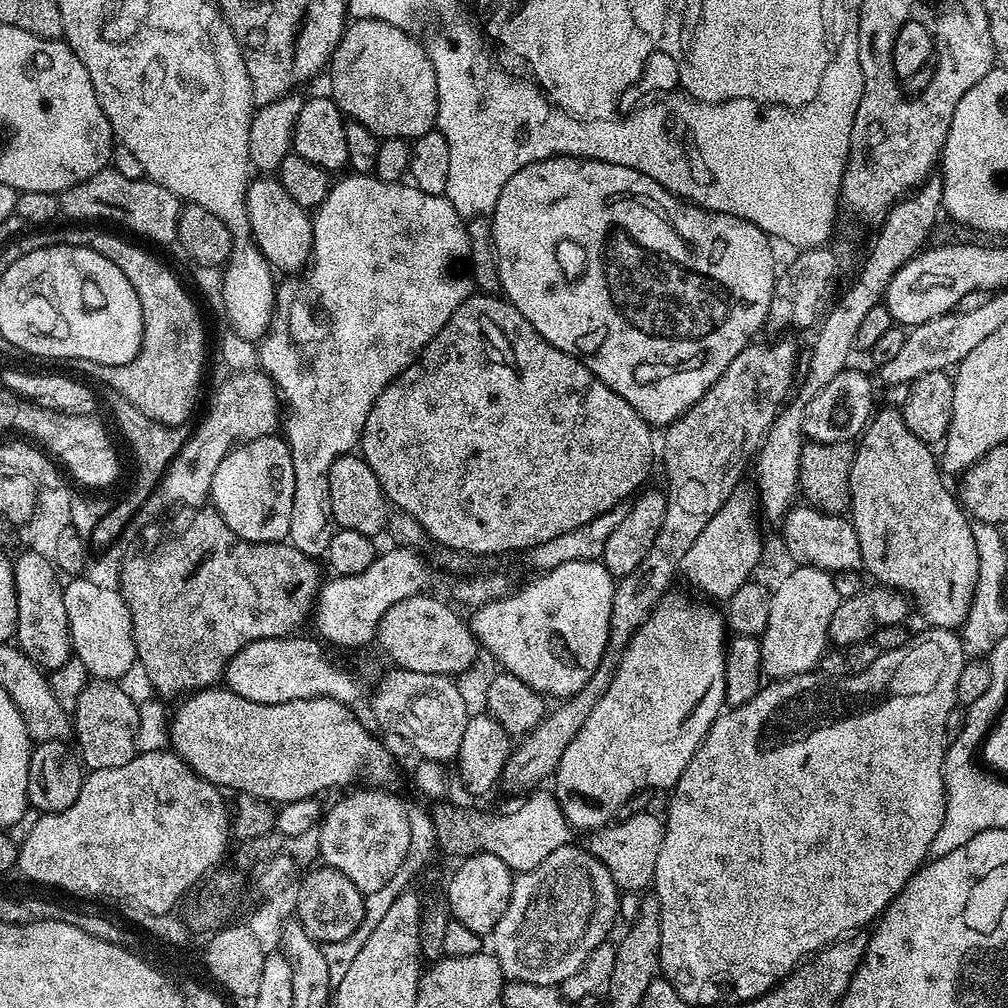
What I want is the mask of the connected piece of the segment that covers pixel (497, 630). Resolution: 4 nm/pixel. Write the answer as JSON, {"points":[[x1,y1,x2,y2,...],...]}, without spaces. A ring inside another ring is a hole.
{"points":[[591,560,590,562,566,562,566,566,558,566,554,570,537,575,536,580,529,582,525,588,513,591,507,596,503,596,500,600,491,600,488,604,481,604,475,609,476,612,470,616,470,627,473,636,476,637,477,645,481,649,484,648,497,660,503,671,514,674,518,678,522,678,522,682,526,682,526,686,530,686,543,694,545,697,561,696,567,698,572,696,578,690,582,690,582,686,586,686,586,682,590,682,590,674,594,674,594,670,598,670,600,659,604,653,604,647,608,645,608,627,610,626,610,602,612,601,612,590,614,587,614,577,606,570,606,566,600,560]]}

